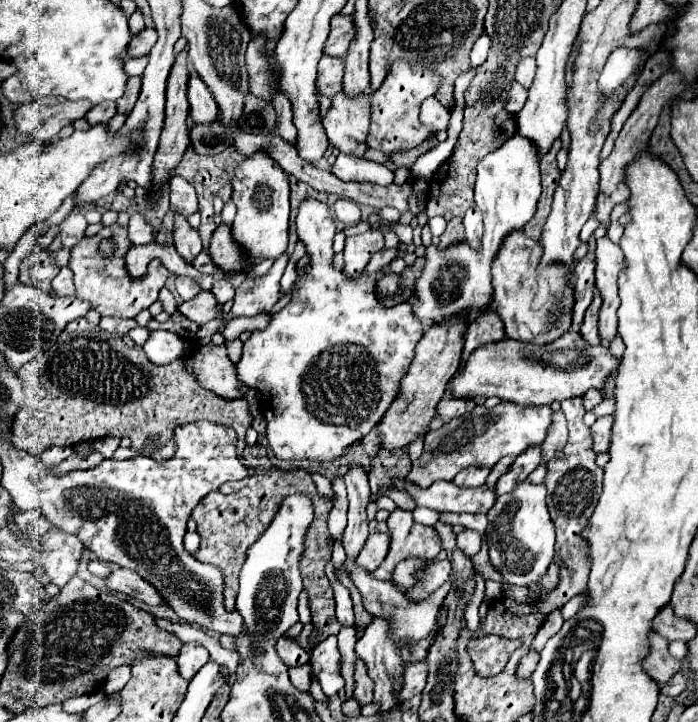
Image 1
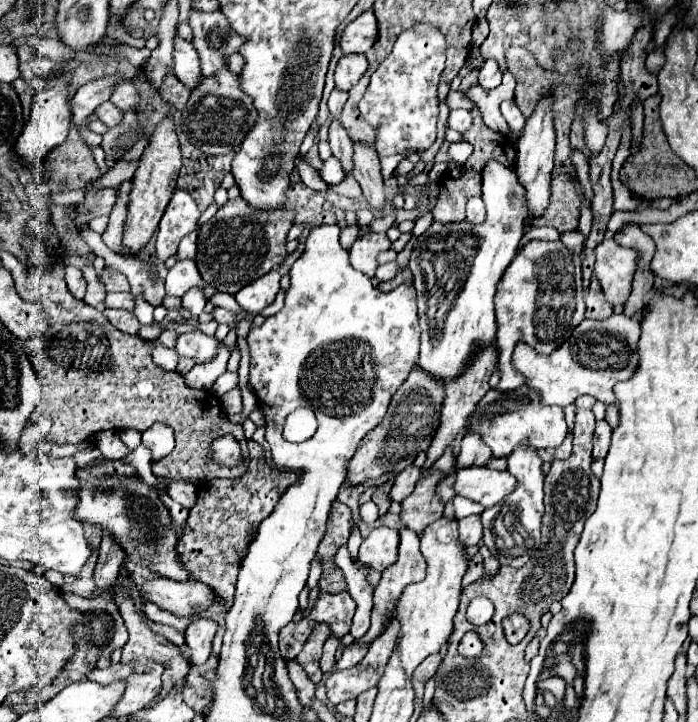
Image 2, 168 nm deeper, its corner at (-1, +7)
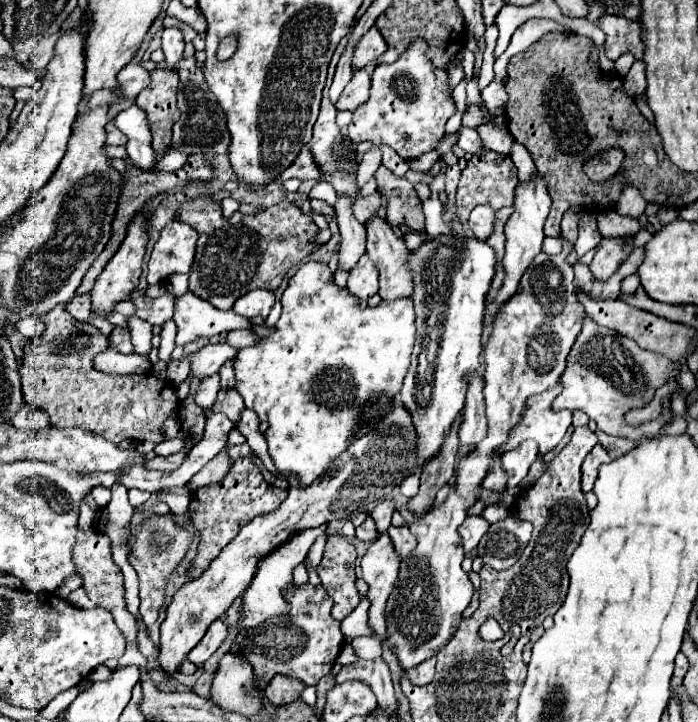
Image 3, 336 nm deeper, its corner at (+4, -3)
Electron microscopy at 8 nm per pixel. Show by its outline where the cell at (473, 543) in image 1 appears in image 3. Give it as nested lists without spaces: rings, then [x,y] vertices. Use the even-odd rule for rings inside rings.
[[[468,516],[462,522],[462,526],[458,528],[458,534],[462,538],[462,546],[464,546],[466,552],[472,552],[478,546],[478,542],[486,534],[488,526],[490,524],[484,518],[480,518],[480,516]]]

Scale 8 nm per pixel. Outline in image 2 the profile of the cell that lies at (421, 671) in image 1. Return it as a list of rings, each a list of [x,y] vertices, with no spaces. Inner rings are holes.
[[[433,654],[429,658],[425,658],[417,668],[415,668],[415,678],[421,680],[421,682],[427,682],[435,672],[437,672],[437,666],[441,664],[441,654]]]

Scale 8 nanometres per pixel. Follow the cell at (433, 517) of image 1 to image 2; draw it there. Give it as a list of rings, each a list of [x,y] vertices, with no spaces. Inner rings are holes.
[[[457,496],[455,498],[455,516],[463,518],[469,514],[481,514],[485,508],[481,508],[481,504],[473,502],[473,500],[465,500],[465,496]]]

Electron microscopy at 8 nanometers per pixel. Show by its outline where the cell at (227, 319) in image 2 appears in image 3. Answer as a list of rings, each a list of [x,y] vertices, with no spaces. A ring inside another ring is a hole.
[[[230,330],[230,332],[226,334],[226,342],[228,342],[230,346],[238,348],[238,350],[256,344],[256,340],[258,340],[258,338],[256,338],[250,330]]]

